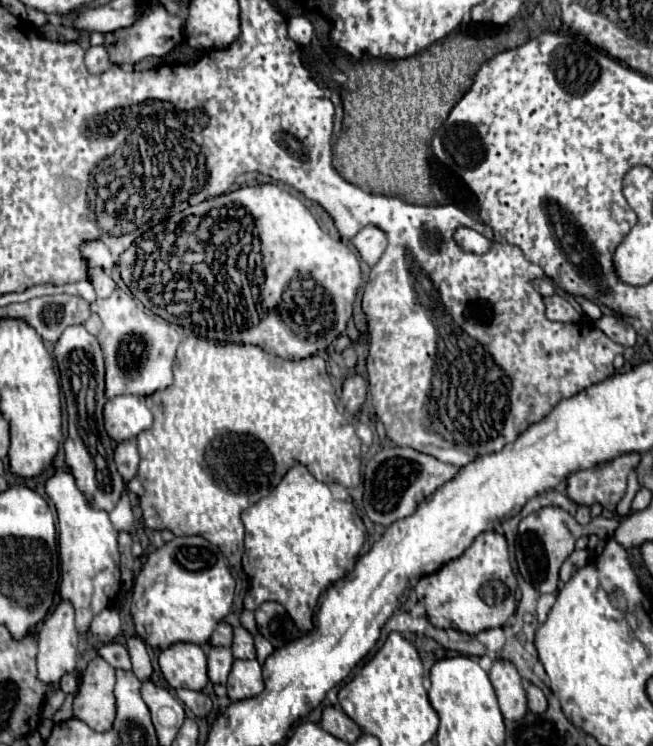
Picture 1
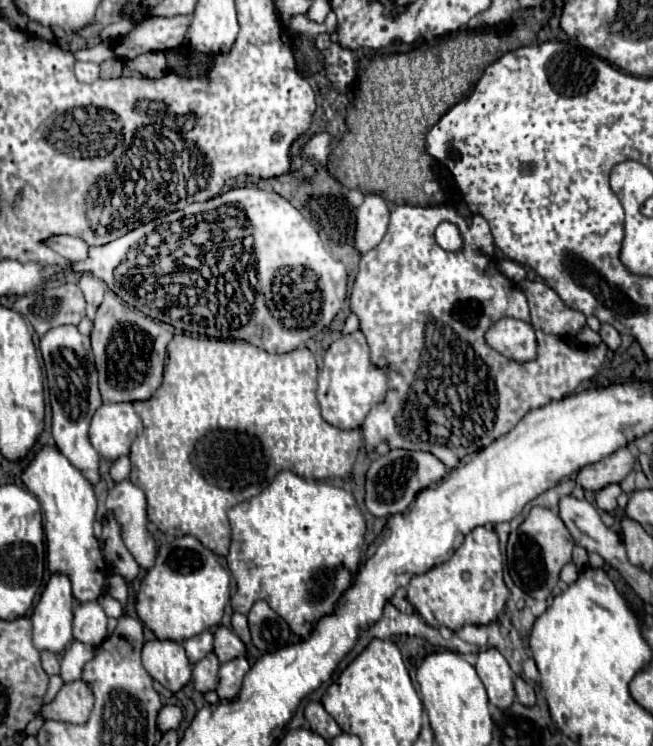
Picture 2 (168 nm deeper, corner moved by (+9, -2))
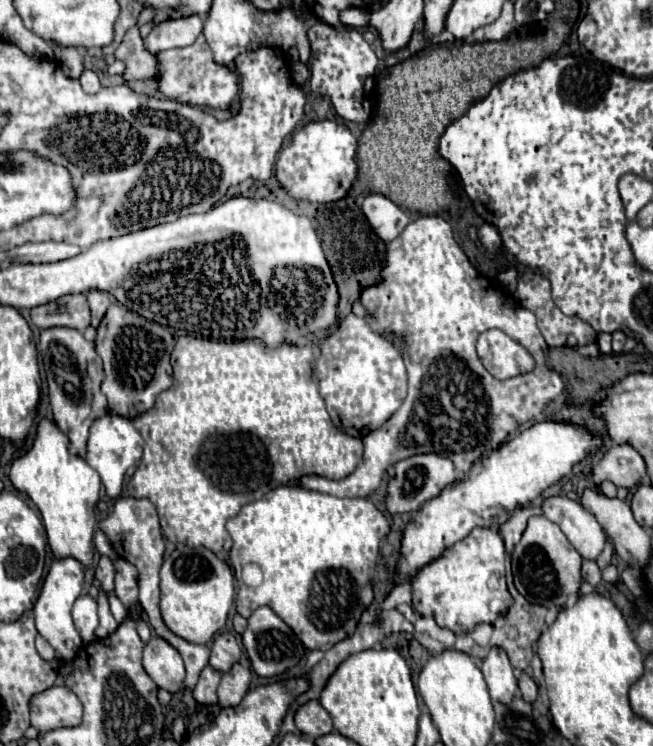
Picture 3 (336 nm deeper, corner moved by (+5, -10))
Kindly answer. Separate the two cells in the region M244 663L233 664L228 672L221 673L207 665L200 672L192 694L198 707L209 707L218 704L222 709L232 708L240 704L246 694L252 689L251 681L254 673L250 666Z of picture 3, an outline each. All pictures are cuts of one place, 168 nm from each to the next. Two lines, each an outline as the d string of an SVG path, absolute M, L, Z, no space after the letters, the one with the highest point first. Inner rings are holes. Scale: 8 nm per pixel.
M244 663L233 664L228 672L222 673L219 688L217 688L217 703L222 709L232 708L240 704L246 694L252 689L251 681L254 673L250 666L242 666Z
M207 665L203 668L192 691L198 707L205 708L213 704L216 705L219 702L217 688L219 688L221 678L222 673L216 671L212 666Z

